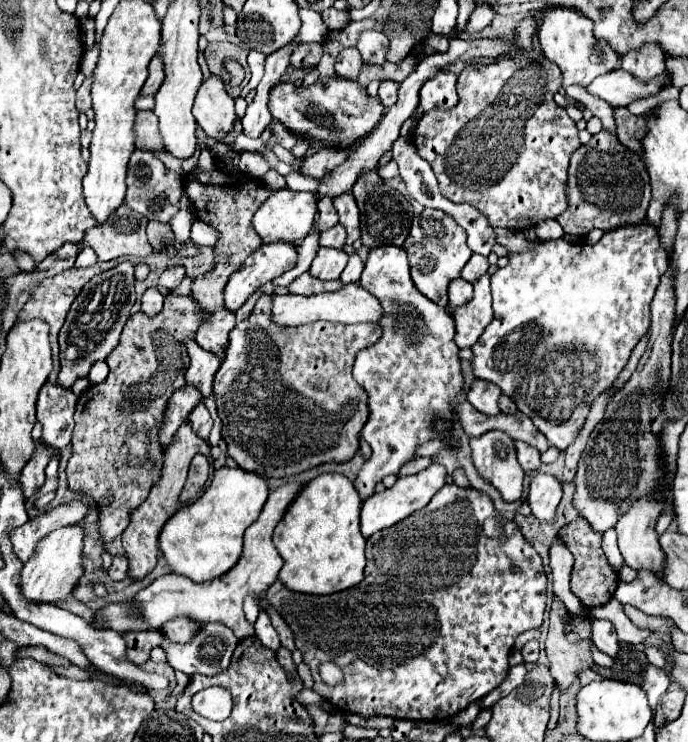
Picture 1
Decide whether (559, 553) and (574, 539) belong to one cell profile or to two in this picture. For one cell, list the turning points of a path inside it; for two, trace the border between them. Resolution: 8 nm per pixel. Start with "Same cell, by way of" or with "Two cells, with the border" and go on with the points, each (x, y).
Two cells, with the border (557, 536), (567, 546), (567, 549), (571, 551), (573, 557), (575, 557), (575, 564), (570, 578), (570, 588), (579, 598), (585, 610)

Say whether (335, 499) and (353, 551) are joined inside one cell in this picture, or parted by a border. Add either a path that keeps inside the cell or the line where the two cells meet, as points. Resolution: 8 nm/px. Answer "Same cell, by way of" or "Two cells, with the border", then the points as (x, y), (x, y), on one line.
Same cell, by way of (338, 514), (350, 552)

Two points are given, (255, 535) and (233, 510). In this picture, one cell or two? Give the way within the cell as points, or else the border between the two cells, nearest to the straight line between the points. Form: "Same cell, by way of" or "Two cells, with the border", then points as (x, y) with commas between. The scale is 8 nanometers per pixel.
Two cells, with the border (220, 577), (227, 574), (227, 571), (230, 571), (237, 564), (243, 550), (245, 531), (249, 528), (249, 525), (252, 525), (259, 518), (270, 492)

